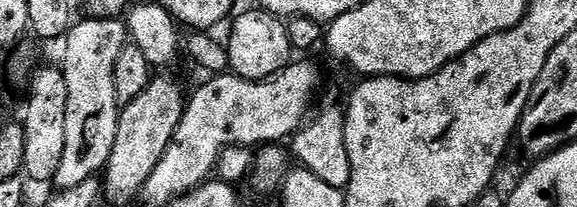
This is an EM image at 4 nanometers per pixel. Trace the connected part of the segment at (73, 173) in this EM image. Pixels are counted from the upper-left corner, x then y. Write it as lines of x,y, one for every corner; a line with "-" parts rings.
84,18
84,21
73,23
68,29
68,35
63,41
64,64
62,71
66,78
66,150
62,150
62,166
58,166
58,174
54,174
51,183
57,189
73,188
84,180
91,180
97,174
103,173
110,162
110,154
114,150
114,134
118,130
118,118
121,105
116,103
114,94
114,66
118,54
130,37
125,21
120,18
94,20

